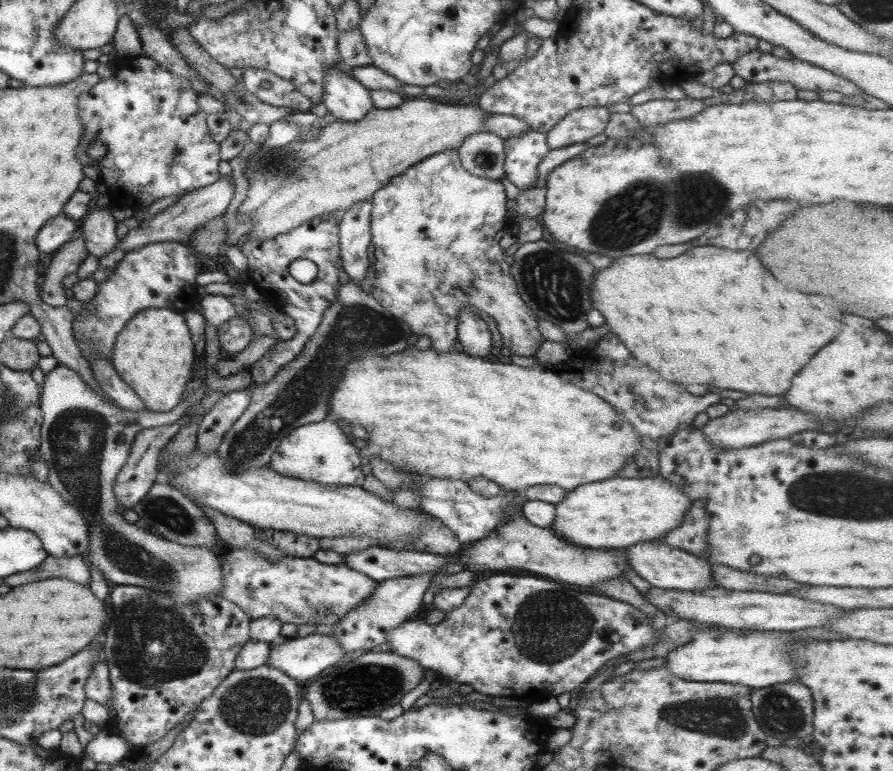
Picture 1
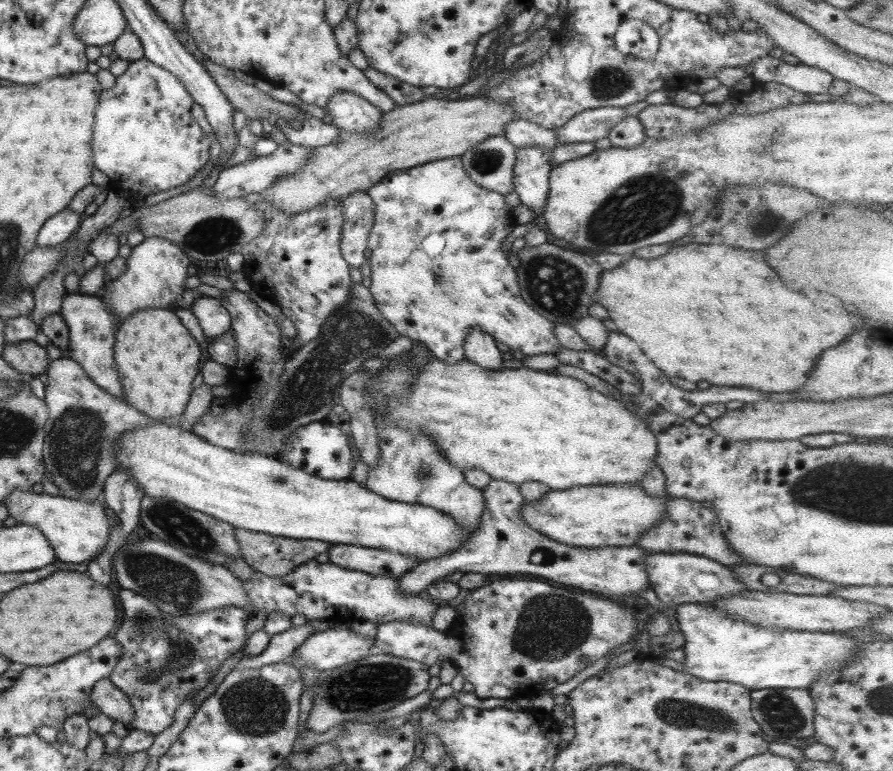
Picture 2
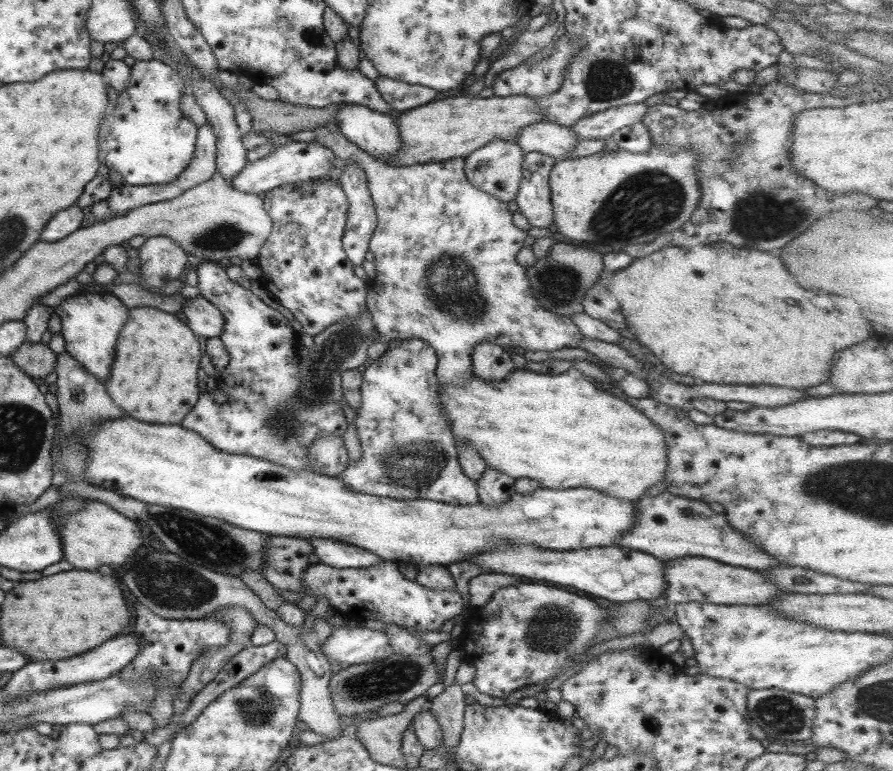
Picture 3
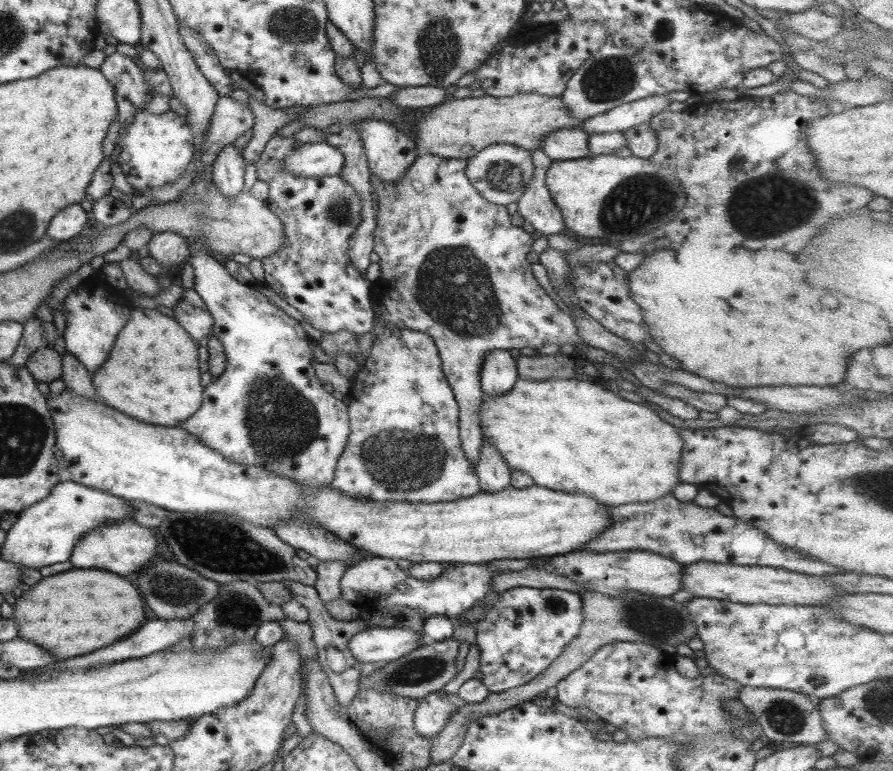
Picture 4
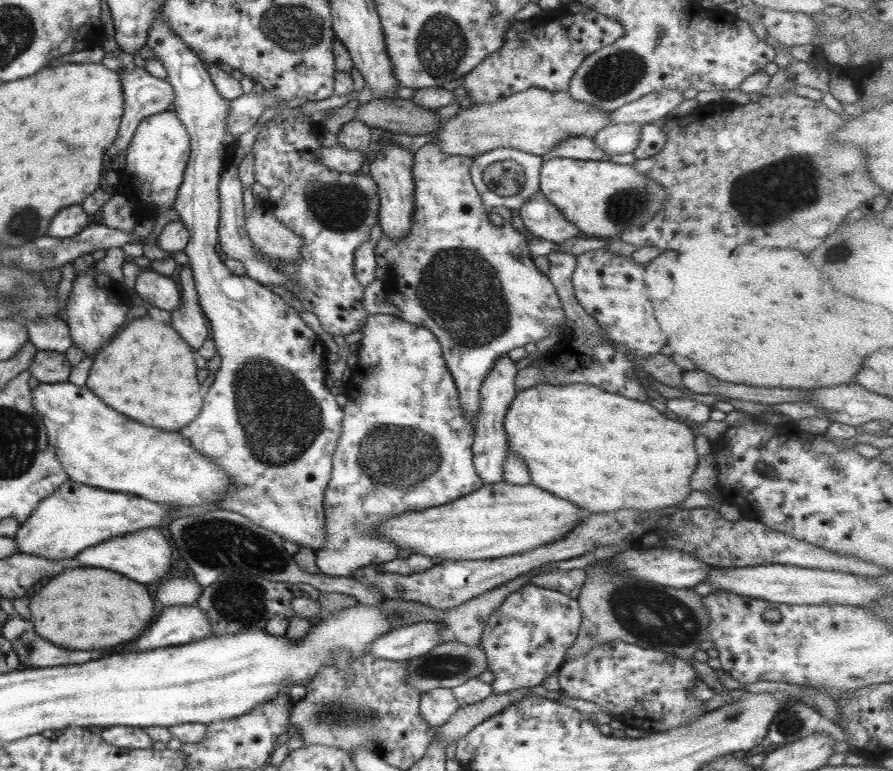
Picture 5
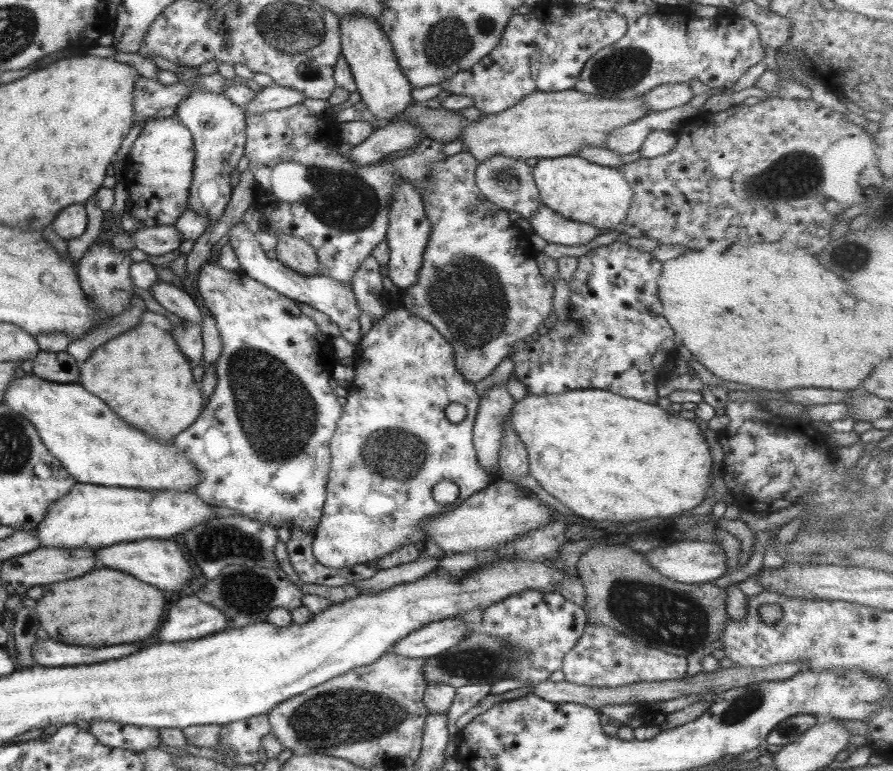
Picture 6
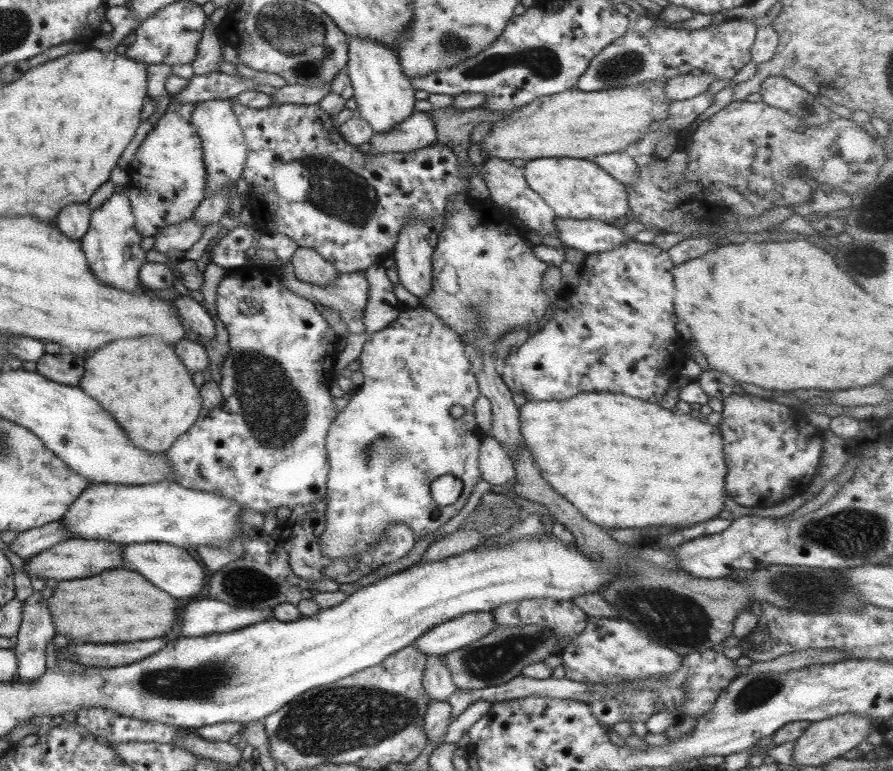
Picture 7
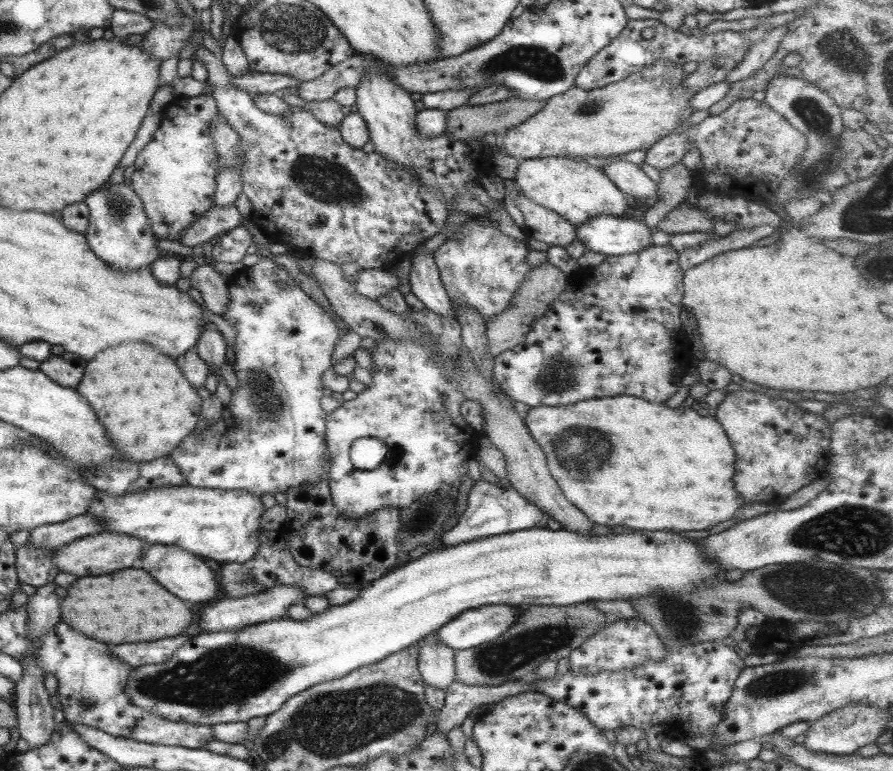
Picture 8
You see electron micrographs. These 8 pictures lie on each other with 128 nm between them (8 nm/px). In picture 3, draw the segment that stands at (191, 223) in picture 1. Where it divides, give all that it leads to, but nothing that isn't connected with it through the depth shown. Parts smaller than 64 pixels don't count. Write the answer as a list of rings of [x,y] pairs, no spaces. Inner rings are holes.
[[[289,141],[277,147],[273,152],[269,152],[263,158],[245,163],[245,166],[237,174],[232,176],[228,185],[239,192],[258,195],[260,192],[270,192],[275,187],[283,185],[299,184],[315,177],[322,177],[335,159],[329,148],[323,144],[310,141]]]

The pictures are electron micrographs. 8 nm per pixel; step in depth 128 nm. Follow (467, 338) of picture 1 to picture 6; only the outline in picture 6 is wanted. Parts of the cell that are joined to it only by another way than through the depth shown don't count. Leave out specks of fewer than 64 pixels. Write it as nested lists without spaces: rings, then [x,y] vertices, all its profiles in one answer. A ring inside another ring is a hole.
[[[505,382],[486,388],[478,400],[472,426],[472,445],[477,464],[491,477],[498,472],[503,425],[513,405],[513,397],[506,389]]]

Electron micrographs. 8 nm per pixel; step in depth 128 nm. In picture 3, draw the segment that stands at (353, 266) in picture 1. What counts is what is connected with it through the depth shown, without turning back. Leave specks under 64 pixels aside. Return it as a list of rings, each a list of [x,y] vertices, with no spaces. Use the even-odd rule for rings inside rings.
[[[345,164],[338,185],[346,198],[342,249],[353,265],[363,262],[368,242],[376,227],[376,214],[366,182],[366,173],[356,164]]]

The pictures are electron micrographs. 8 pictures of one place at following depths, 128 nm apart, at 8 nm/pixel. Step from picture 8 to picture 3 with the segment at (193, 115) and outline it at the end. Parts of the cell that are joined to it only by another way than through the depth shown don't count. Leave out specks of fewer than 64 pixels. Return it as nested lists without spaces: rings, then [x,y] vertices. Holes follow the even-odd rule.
[[[153,60],[135,61],[130,66],[129,80],[125,92],[116,98],[115,106],[109,105],[102,112],[99,121],[99,162],[111,168],[121,176],[123,185],[155,185],[167,184],[175,180],[193,159],[195,151],[197,126],[181,115],[179,100],[186,93],[183,81],[179,75],[163,61]]]

